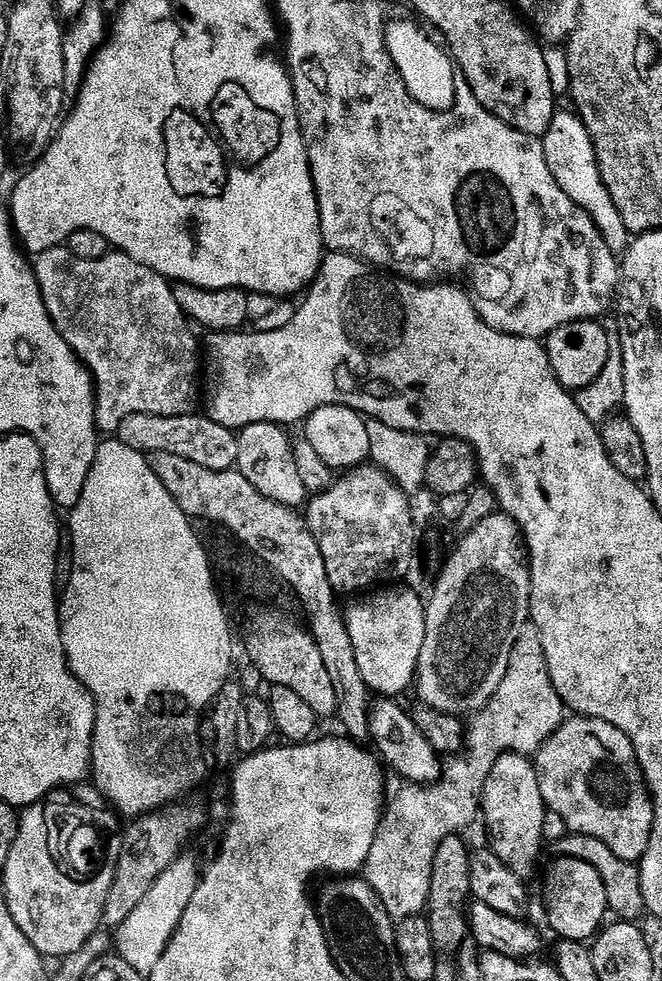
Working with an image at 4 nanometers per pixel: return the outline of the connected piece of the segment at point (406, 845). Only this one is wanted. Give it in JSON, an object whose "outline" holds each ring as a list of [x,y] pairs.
{"outline":[[[380,826],[367,854],[362,876],[376,892],[383,908],[395,921],[421,915],[428,904],[432,884],[433,858],[437,844],[434,840],[408,838],[404,826]]]}

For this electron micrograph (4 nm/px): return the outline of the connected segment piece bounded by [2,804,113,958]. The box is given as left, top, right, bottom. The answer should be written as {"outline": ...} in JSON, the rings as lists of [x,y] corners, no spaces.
{"outline":[[[36,804],[19,813],[20,828],[12,843],[4,876],[3,900],[8,904],[14,922],[30,938],[30,942],[45,958],[66,957],[82,946],[102,924],[104,899],[112,884],[113,870],[98,870],[94,878],[77,878],[73,873],[56,868],[52,856],[48,856],[48,828],[44,828],[44,816]]]}

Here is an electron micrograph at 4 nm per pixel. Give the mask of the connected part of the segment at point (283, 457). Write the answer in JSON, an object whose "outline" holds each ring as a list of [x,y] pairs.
{"outline":[[[270,423],[248,424],[239,429],[236,438],[238,454],[236,469],[260,494],[283,506],[298,508],[305,503],[308,493],[303,488],[302,481],[294,474],[292,456],[290,454],[289,437],[279,425]]]}

